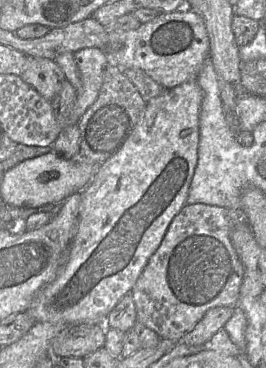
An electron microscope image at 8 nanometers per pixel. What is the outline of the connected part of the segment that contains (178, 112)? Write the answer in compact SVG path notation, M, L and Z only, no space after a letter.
M197 79L184 82L172 89L165 89L161 95L147 102L142 119L137 123L120 149L96 168L96 173L88 183L87 188L79 192L81 193L81 202L79 205L78 225L67 251L66 259L56 278L41 290L30 308L25 311L34 318L35 322L59 323L68 326L104 325L111 310L125 295L131 293L150 257L160 246L171 221L187 205L189 188L198 162L199 119L202 100L203 93Z

